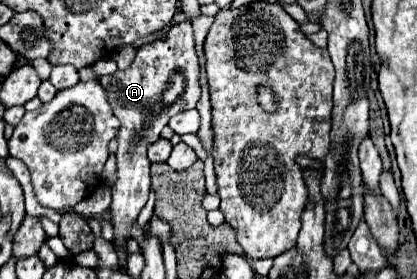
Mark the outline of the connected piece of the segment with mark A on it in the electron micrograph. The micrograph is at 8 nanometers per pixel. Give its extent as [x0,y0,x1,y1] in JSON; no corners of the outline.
[100,21,200,257]

